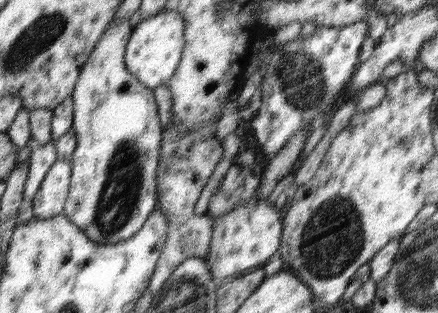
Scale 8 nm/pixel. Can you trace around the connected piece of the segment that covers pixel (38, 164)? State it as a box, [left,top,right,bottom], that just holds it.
[17,141,58,223]

